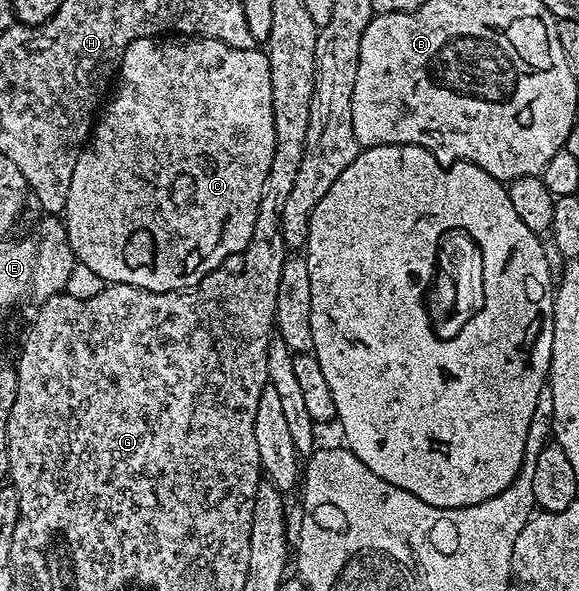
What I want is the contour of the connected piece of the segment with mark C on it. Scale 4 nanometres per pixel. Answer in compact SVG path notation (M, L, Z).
M151 37L132 41L132 45L124 49L118 64L116 86L97 116L89 140L76 161L76 169L72 169L72 186L68 189L64 222L75 260L81 266L83 263L96 278L103 279L101 282L106 285L127 283L145 291L186 291L195 287L208 277L208 273L219 270L225 259L245 252L248 241L252 241L256 209L260 209L260 193L264 193L264 181L268 177L268 169L272 169L275 149L272 73L265 50L232 49L232 45L224 45L218 39L201 37Z

